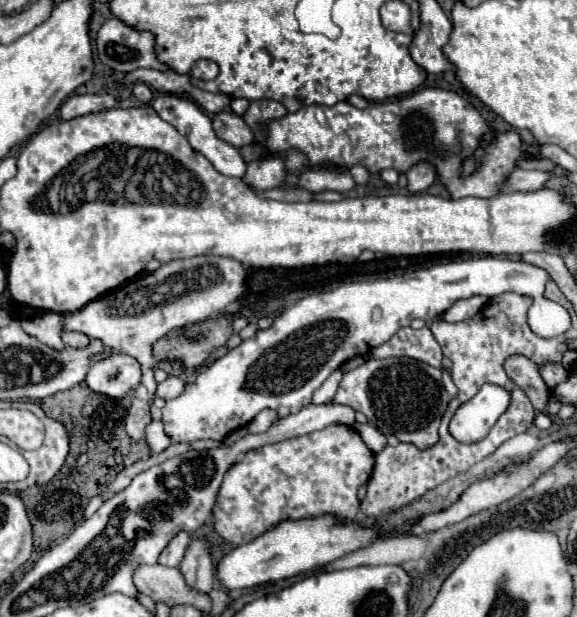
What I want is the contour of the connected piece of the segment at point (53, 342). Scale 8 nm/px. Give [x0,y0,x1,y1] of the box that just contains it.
[21,311,67,349]

